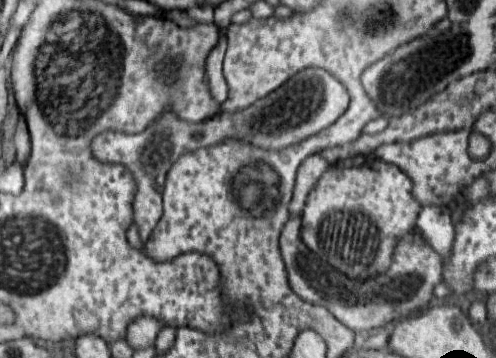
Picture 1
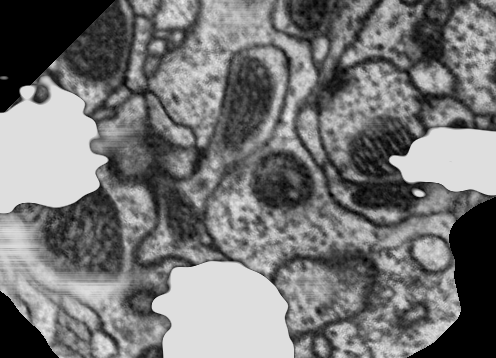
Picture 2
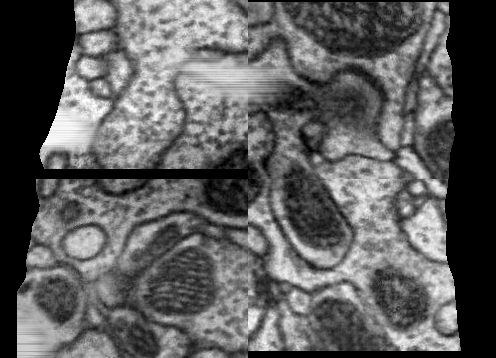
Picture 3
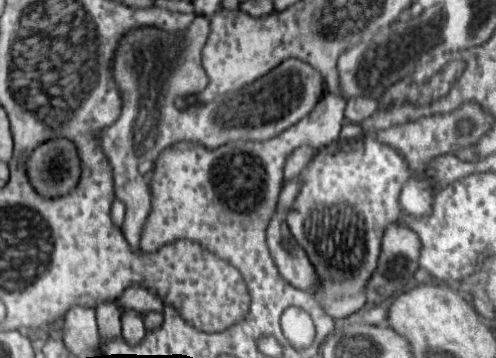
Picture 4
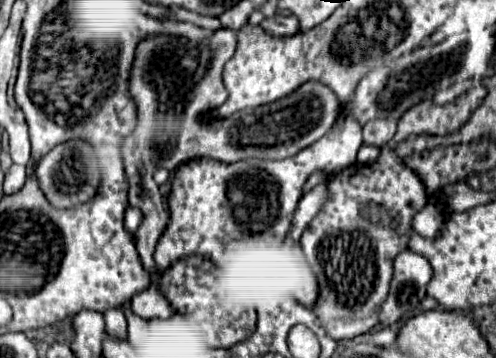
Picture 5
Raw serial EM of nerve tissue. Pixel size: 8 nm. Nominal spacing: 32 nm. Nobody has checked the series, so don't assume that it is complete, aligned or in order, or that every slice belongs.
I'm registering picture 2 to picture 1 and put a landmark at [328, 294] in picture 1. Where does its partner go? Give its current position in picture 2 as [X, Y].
[406, 202]

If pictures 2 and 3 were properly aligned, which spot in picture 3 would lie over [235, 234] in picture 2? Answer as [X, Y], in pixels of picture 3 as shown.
[239, 106]

